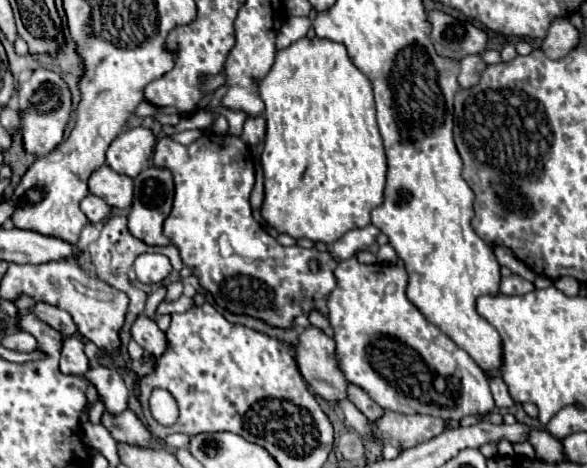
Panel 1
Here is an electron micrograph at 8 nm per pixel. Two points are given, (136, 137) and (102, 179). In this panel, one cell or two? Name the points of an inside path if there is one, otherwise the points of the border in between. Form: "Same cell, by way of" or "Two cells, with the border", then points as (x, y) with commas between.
Two cells, with the border (106, 163), (107, 166), (110, 166), (115, 172), (117, 172), (117, 174), (124, 174), (125, 176), (129, 176), (129, 178), (134, 179)

